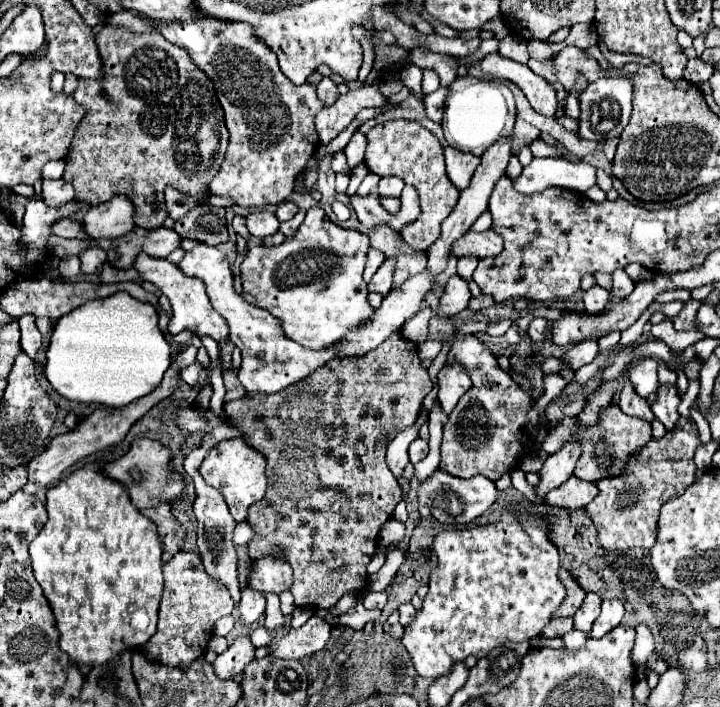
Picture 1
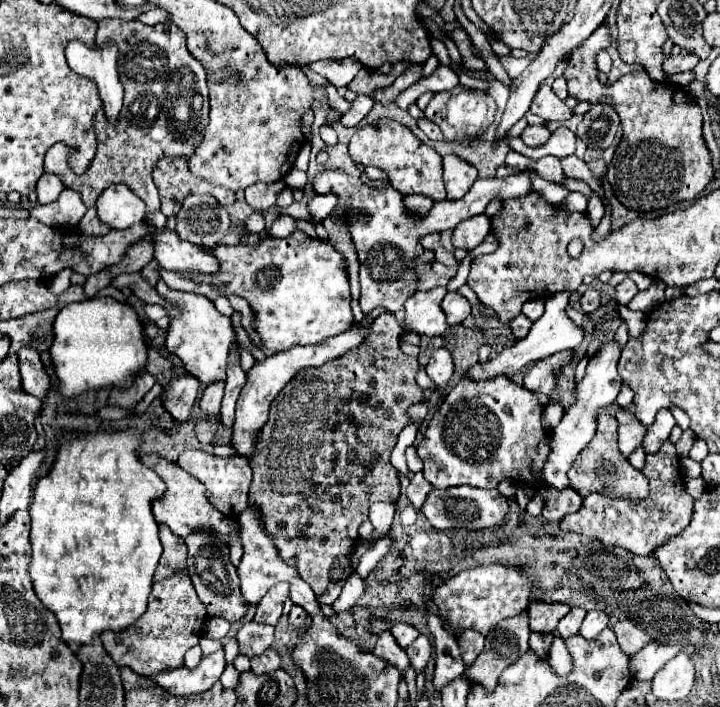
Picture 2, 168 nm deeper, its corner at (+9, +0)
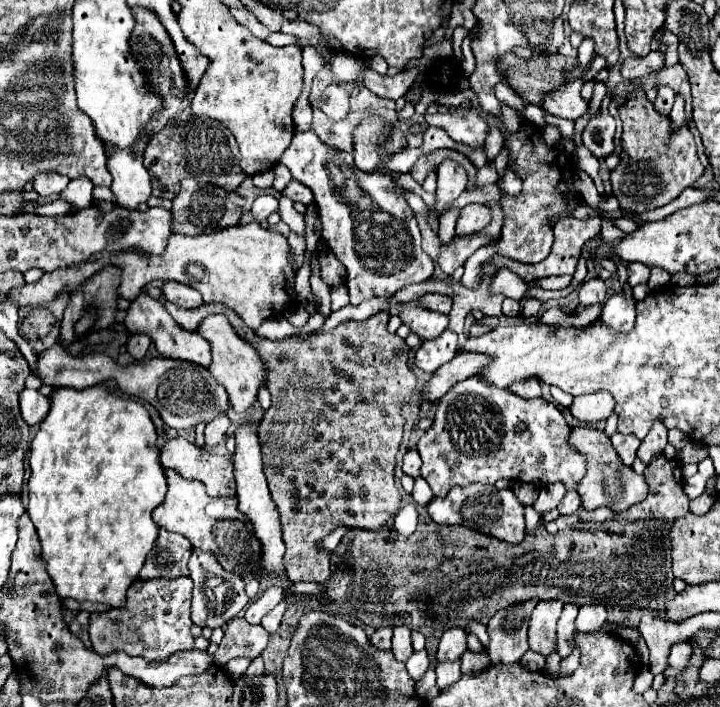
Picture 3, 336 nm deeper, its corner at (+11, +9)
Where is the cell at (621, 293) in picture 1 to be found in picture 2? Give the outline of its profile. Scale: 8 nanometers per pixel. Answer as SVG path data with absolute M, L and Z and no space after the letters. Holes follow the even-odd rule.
M625 278L619 286L615 286L615 300L617 300L619 304L625 304L625 306L627 306L637 292L639 292L639 290L637 290L635 282L633 282L631 278Z

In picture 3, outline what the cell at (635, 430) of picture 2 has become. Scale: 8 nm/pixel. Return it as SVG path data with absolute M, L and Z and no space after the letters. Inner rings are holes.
M615 433L611 437L611 443L613 443L613 449L617 451L619 459L623 461L623 465L631 467L631 463L635 461L635 453L639 449L639 439L633 437L633 435L621 435L621 433Z

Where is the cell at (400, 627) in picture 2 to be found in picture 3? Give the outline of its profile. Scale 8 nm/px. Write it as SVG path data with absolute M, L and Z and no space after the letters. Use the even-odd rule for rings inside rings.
M393 627L393 655L397 657L397 661L407 661L413 653L411 647L411 629L409 627Z

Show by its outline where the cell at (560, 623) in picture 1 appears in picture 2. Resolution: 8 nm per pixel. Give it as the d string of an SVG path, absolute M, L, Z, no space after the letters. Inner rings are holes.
M531 634L531 638L529 638L531 648L533 648L539 656L545 656L545 654L549 652L551 642L553 642L553 634Z

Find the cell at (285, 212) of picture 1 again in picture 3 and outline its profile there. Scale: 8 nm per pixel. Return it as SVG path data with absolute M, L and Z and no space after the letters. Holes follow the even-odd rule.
M289 181L289 185L285 187L283 193L285 193L291 201L301 201L303 205L313 203L313 193L311 193L311 189L305 187L305 185L301 185L299 181Z

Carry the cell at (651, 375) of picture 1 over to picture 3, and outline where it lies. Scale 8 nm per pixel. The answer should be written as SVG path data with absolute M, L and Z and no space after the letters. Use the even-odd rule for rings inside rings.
M591 393L591 395L579 395L569 405L569 413L583 421L583 423L599 423L605 421L613 411L613 397L607 393Z

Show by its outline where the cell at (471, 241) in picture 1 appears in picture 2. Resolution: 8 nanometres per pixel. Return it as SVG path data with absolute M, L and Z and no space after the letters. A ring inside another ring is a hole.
M479 214L471 220L461 222L455 230L453 230L453 246L455 248L463 248L467 252L475 250L479 244L485 242L485 238L491 234L491 220L485 214Z

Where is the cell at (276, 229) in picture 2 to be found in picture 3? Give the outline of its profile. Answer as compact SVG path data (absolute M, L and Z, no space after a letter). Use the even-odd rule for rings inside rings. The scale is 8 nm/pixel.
M291 233L289 237L287 237L287 243L289 243L289 247L291 247L291 251L295 253L295 265L297 267L303 267L303 257L305 257L305 241L303 241L303 237L301 235L297 235L297 233Z

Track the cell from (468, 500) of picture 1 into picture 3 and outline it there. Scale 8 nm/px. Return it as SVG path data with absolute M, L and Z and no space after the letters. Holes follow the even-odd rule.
M481 483L457 487L453 493L449 493L449 497L435 497L427 505L427 511L437 525L463 525L511 545L521 543L525 537L525 511L511 489L495 489L493 485Z

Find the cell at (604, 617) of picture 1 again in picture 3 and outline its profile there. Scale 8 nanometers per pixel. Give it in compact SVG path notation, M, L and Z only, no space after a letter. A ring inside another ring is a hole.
M591 603L591 605L579 607L579 615L577 615L575 625L577 625L577 631L581 631L581 633L593 633L605 621L607 621L607 609L605 609L605 605Z

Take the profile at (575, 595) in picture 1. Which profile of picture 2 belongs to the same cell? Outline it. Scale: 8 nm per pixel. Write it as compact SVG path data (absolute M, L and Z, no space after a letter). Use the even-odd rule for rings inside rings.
M533 600L527 610L529 626L533 632L555 632L557 622L567 614L567 610L571 610L567 604Z

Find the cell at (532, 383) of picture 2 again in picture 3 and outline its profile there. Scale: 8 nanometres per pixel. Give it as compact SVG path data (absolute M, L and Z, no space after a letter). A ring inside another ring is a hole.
M537 379L533 381L525 381L525 383L513 383L509 387L511 393L523 397L523 399L535 399L535 397L541 397L541 385Z

